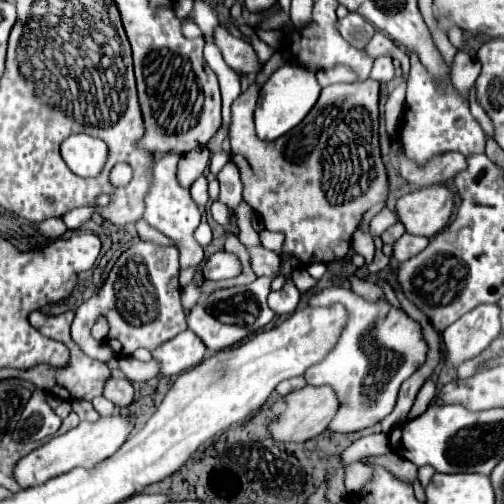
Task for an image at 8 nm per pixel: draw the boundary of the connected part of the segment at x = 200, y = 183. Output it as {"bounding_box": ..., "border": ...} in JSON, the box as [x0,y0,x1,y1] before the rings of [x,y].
{"bounding_box":[190,175,208,206],"border":[[[204,175],[190,186],[190,194],[198,206],[204,206],[208,202],[208,181]]]}

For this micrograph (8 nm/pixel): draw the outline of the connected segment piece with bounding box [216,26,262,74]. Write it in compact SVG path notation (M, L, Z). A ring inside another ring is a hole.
M216 28L216 44L222 50L222 56L226 60L226 64L242 74L258 74L262 70L262 64L254 52L254 48L242 40L242 38L234 38L230 36L224 28Z

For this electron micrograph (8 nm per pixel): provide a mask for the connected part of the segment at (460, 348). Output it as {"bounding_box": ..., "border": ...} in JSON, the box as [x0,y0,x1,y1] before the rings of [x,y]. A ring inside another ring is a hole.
{"bounding_box":[442,304,500,368],"border":[[[480,304],[442,332],[446,344],[444,362],[448,368],[458,368],[490,346],[500,334],[498,312],[496,304]]]}

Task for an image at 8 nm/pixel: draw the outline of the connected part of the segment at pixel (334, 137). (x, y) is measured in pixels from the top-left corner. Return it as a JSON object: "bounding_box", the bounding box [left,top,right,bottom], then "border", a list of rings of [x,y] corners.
{"bounding_box":[230,78,388,266],"border":[[[372,78],[364,82],[334,84],[322,88],[318,102],[302,120],[302,124],[298,124],[276,142],[262,142],[256,138],[252,120],[252,110],[260,96],[256,82],[252,82],[248,90],[242,92],[240,98],[232,104],[230,144],[232,162],[238,166],[244,184],[242,196],[254,208],[254,212],[258,212],[266,230],[284,234],[280,256],[296,258],[300,266],[342,260],[350,252],[352,234],[358,228],[362,214],[388,198],[388,180],[378,146],[378,90],[380,84]]]}

